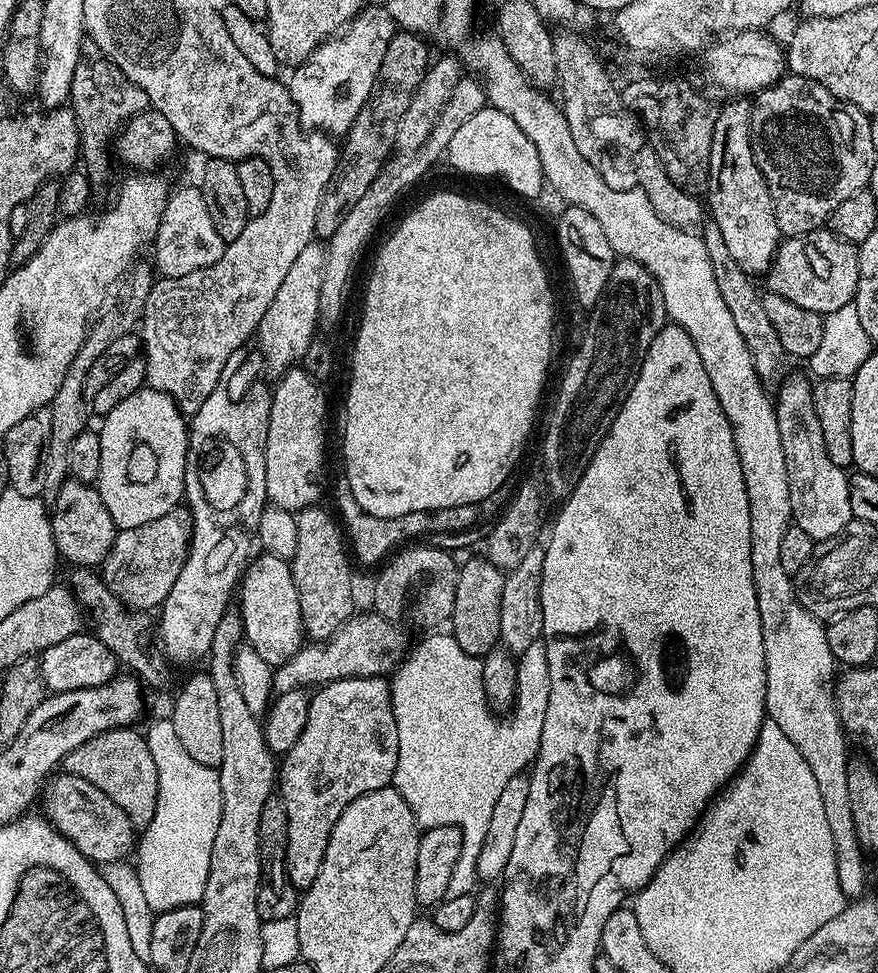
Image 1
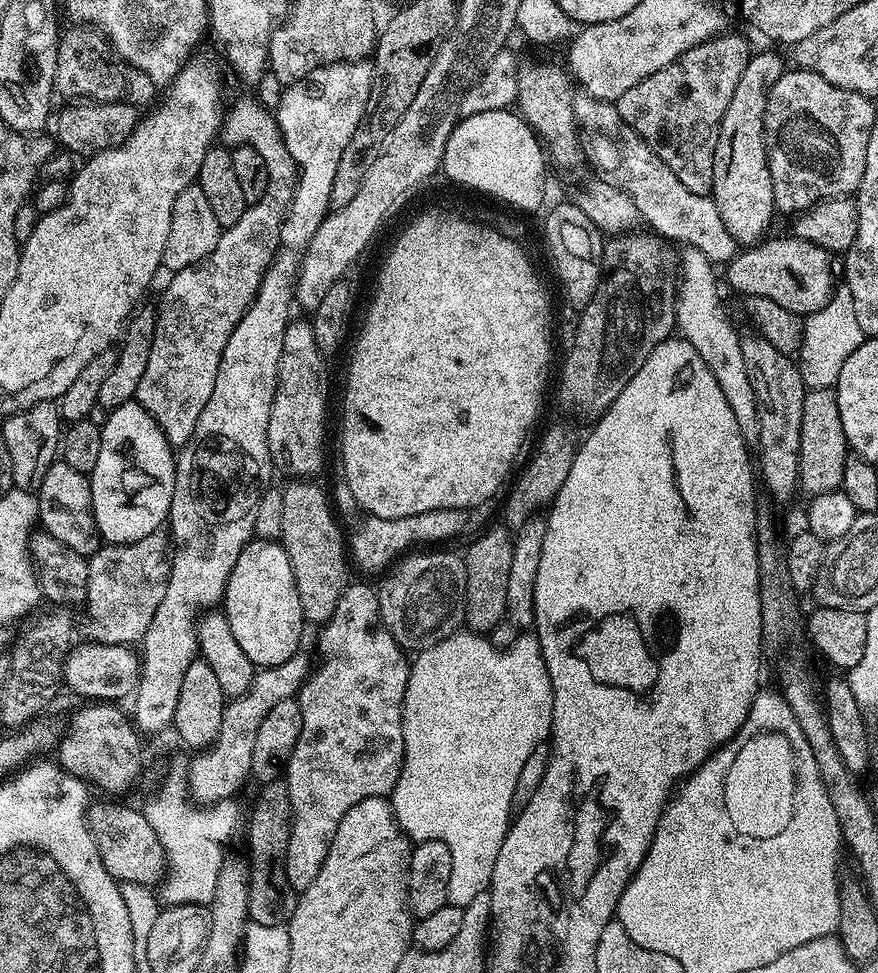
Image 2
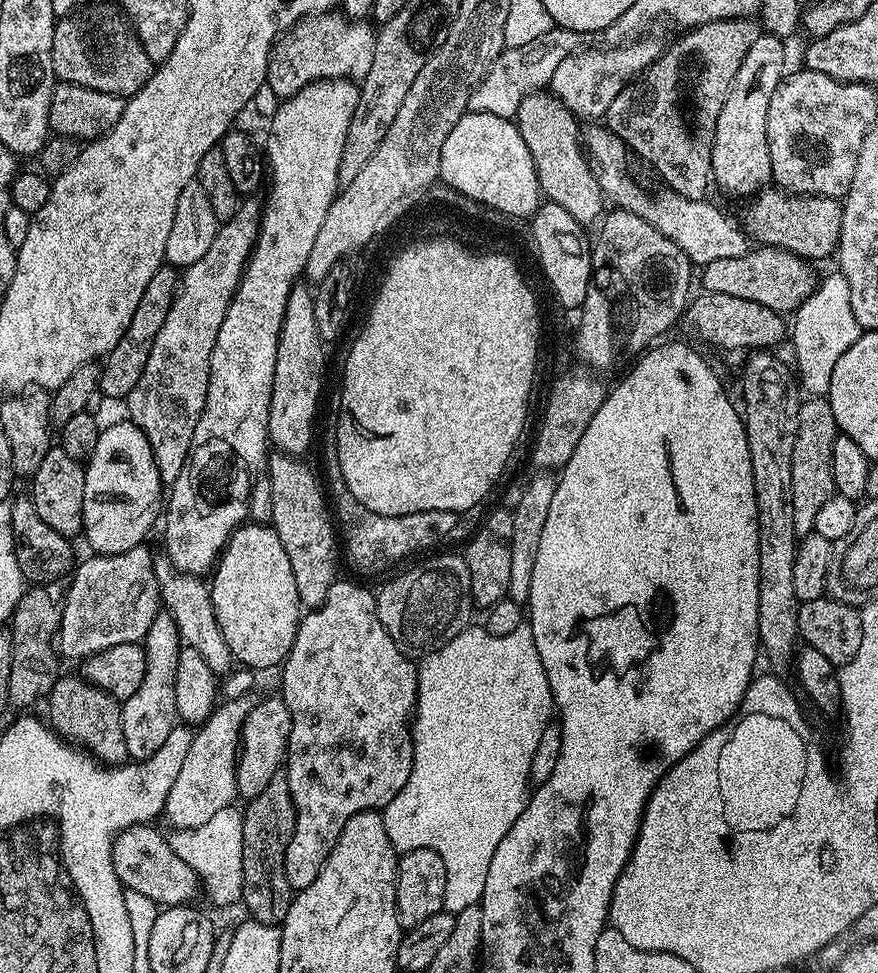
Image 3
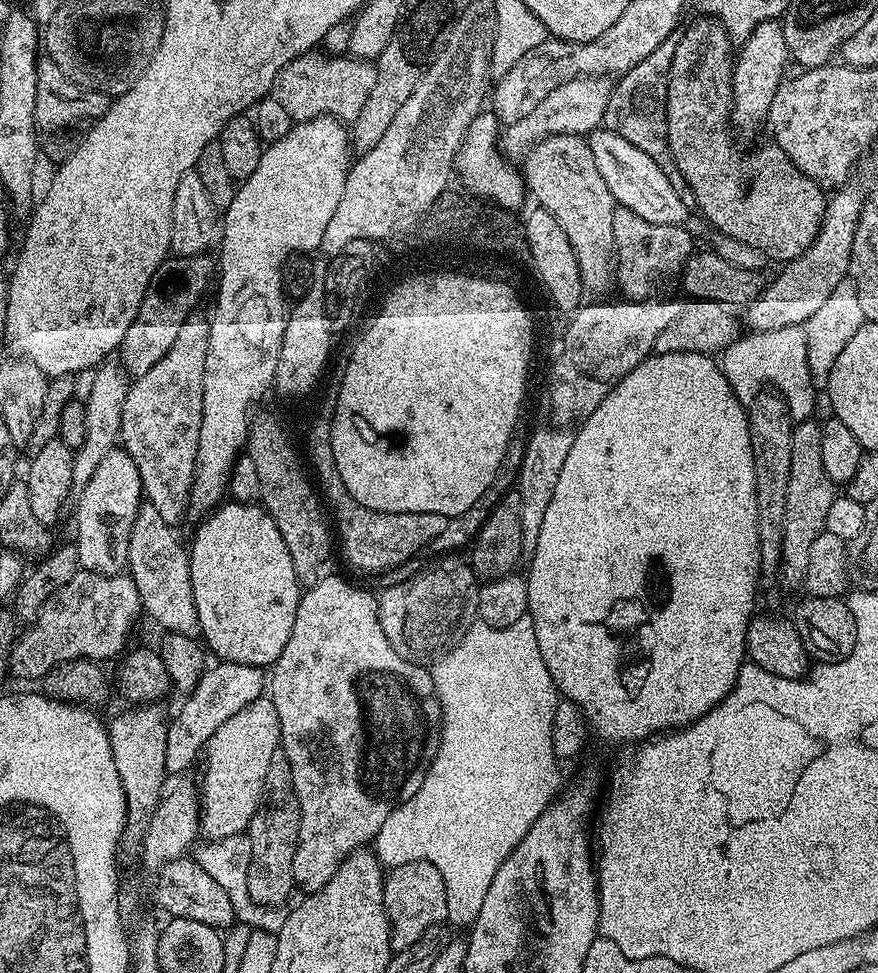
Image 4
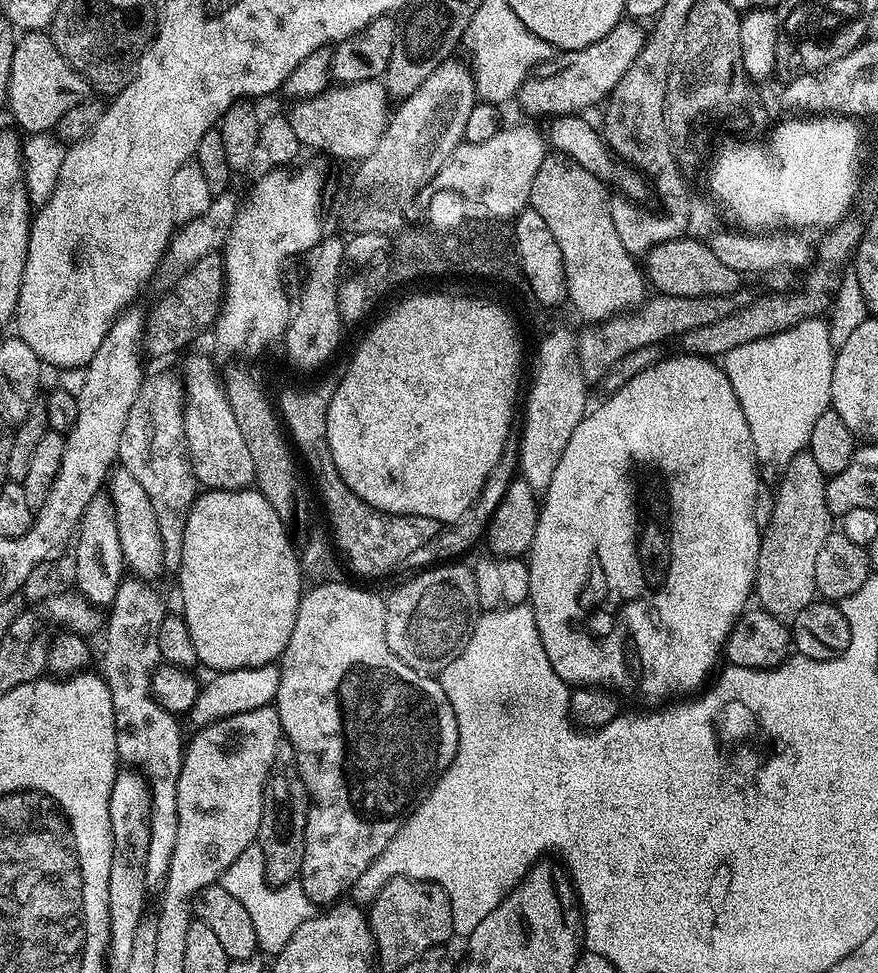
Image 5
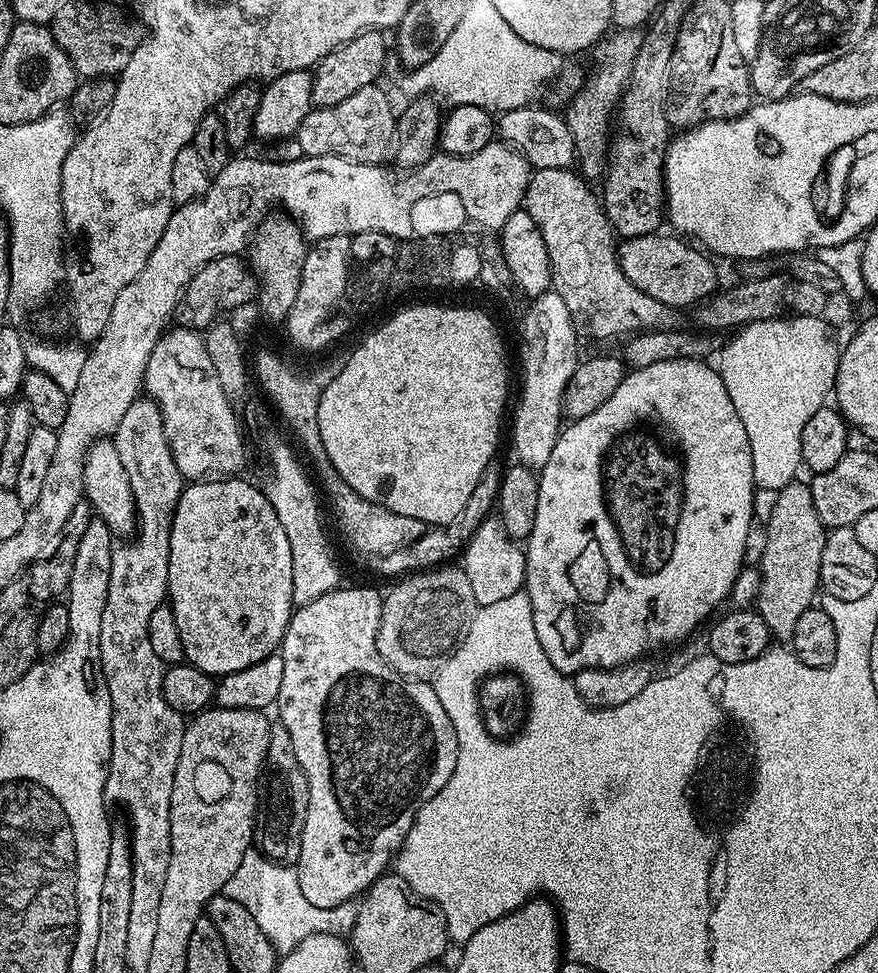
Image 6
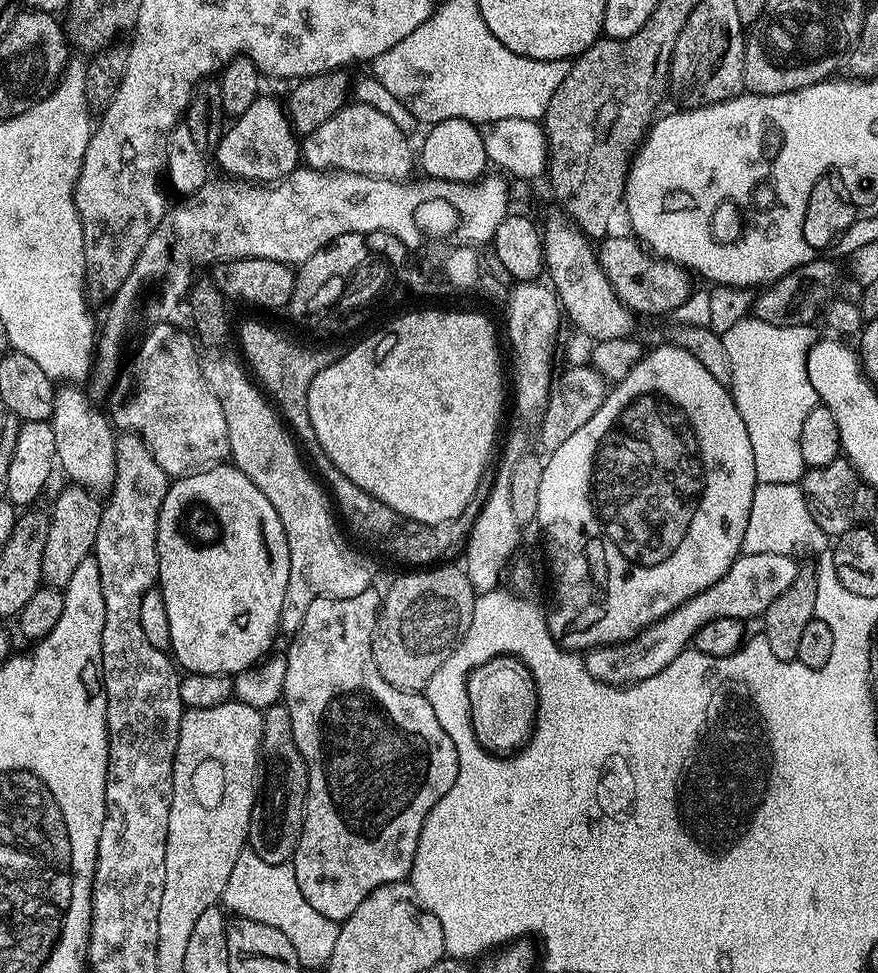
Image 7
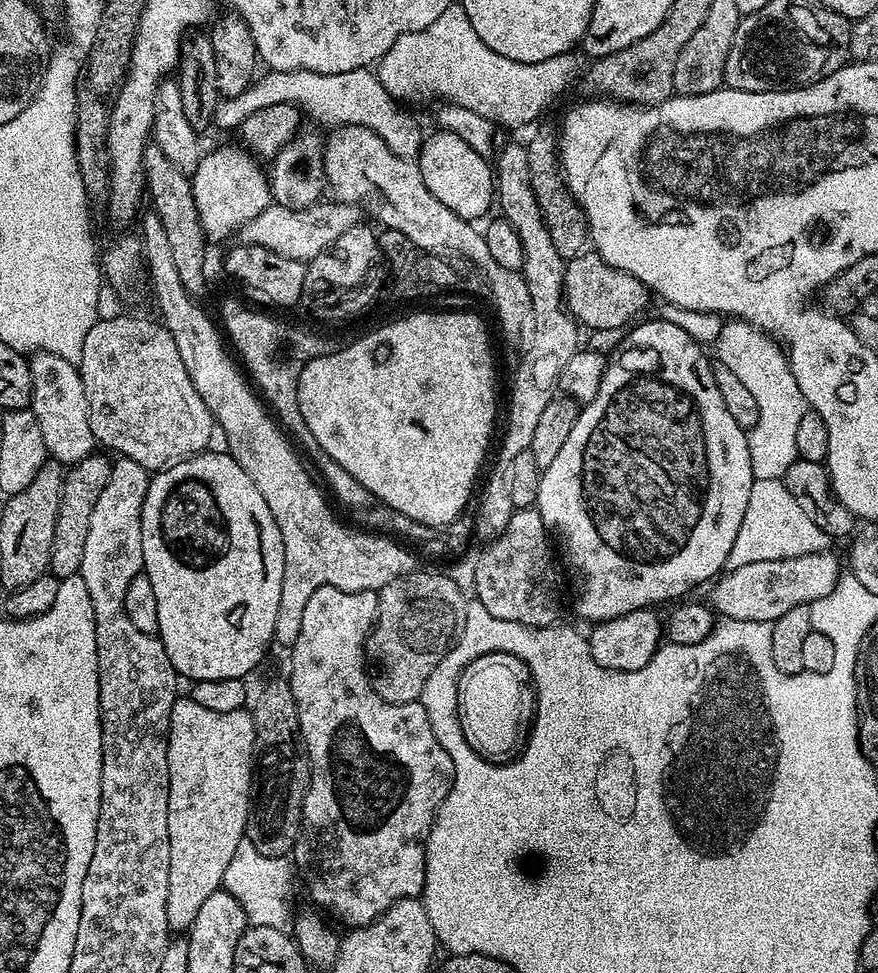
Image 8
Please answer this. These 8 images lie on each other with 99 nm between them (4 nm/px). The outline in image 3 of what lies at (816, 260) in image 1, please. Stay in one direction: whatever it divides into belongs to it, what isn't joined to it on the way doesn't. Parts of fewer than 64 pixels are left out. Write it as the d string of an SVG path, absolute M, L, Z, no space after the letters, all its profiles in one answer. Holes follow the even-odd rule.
M765 246L753 247L738 258L719 259L703 265L698 280L704 283L703 291L714 294L730 294L733 298L746 298L758 302L781 314L795 313L815 291L818 275L808 260L787 252L786 249Z

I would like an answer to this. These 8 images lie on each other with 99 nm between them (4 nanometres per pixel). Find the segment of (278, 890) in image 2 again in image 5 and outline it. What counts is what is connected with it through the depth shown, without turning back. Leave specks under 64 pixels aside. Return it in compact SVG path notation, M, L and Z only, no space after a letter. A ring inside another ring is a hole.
M281 738L276 747L276 760L266 778L262 794L262 822L256 835L256 843L264 859L264 877L273 886L289 884L300 875L309 807L308 791L304 789L300 771L296 769L294 750L288 740Z

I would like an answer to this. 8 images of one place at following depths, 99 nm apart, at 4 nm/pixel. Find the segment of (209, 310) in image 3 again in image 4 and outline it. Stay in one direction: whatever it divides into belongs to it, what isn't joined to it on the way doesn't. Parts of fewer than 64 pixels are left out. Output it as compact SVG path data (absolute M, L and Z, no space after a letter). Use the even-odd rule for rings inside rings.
M193 314L186 318L182 330L178 330L178 338L174 338L174 346L146 370L146 374L135 377L131 381L126 402L122 406L122 422L120 423L120 439L125 452L134 458L134 466L138 466L140 481L144 487L143 499L162 514L167 524L179 525L184 512L189 511L188 499L192 489L192 479L196 473L198 458L198 438L202 430L202 378L206 374L206 346L208 345L207 315Z

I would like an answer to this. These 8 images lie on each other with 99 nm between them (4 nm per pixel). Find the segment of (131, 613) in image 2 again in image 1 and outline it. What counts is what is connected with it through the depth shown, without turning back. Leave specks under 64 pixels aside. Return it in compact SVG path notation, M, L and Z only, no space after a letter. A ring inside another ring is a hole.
M184 506L154 518L142 526L121 528L114 538L114 546L102 565L104 584L128 610L156 610L163 604L170 586L182 574L192 541L192 518Z

